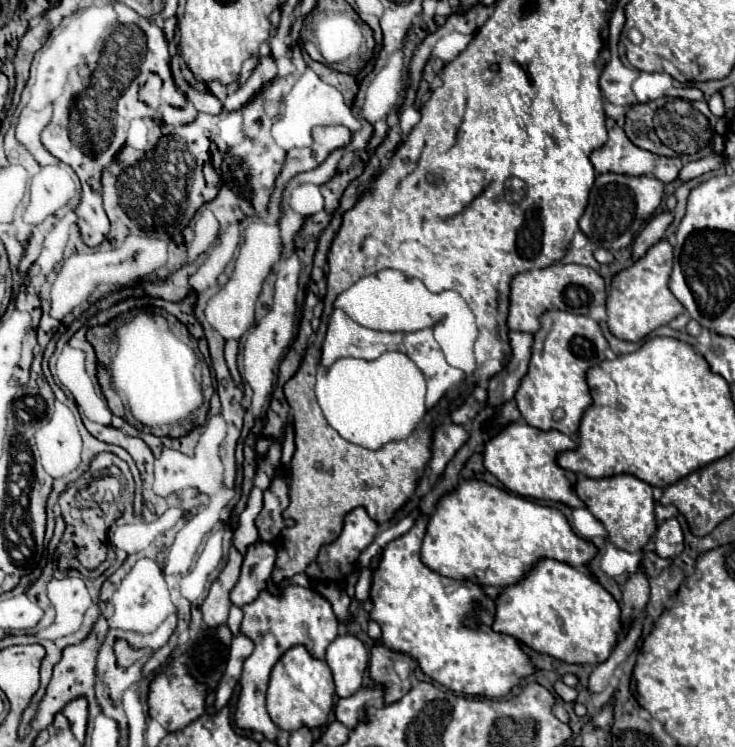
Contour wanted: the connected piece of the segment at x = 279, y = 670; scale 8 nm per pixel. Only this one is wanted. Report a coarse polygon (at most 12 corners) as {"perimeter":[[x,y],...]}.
{"perimeter":[[304,645],[274,665],[270,719],[286,731],[328,721],[334,677]]}

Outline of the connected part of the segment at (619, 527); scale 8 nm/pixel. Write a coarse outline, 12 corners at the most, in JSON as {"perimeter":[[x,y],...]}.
{"perimeter":[[584,477],[576,493],[608,541],[638,553],[656,533],[652,487]]}

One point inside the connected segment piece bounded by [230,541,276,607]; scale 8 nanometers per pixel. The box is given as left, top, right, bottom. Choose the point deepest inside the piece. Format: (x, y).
(260, 559)

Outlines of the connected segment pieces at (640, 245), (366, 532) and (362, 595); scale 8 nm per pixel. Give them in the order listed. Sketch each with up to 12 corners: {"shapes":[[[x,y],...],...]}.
{"shapes":[[[662,211],[634,241],[632,259],[642,257],[664,237],[674,215]],[[364,507],[344,517],[338,539],[306,569],[316,581],[344,581],[380,525]],[[363,568],[355,585],[355,599],[363,603],[370,597],[372,570]]]}

